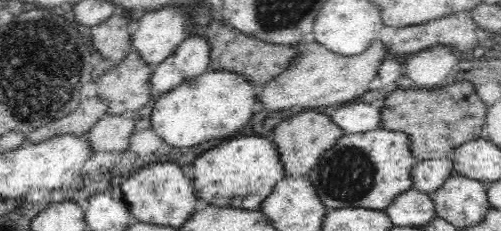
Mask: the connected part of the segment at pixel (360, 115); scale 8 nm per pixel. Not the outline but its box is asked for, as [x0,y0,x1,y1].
[326,103,382,134]

